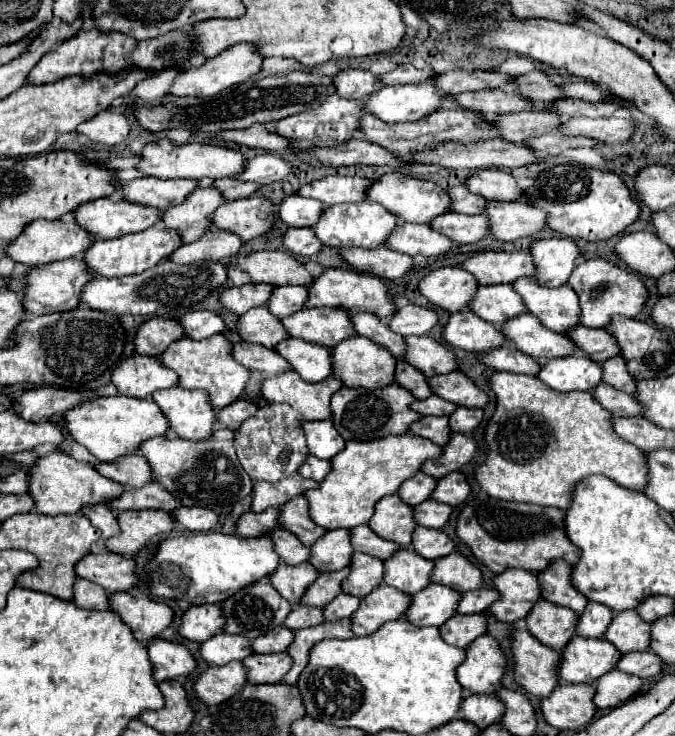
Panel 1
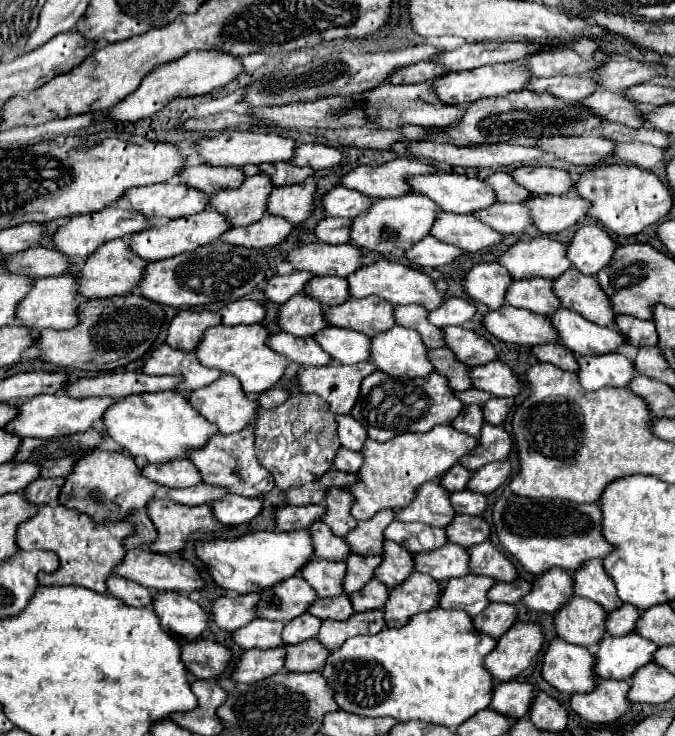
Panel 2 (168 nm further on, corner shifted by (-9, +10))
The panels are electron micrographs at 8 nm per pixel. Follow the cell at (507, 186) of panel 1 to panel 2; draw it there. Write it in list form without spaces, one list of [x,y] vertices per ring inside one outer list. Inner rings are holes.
[[[522,165],[510,171],[514,183],[528,189],[534,195],[550,193],[550,195],[564,195],[572,189],[574,181],[570,179],[570,173],[552,169],[552,167],[540,167],[540,165]]]

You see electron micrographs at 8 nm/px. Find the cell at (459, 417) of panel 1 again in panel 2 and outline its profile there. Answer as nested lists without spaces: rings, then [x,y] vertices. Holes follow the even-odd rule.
[[[492,397],[488,403],[482,405],[482,415],[484,415],[484,421],[490,423],[490,425],[502,425],[508,411],[514,407],[514,399],[498,399],[498,397]]]

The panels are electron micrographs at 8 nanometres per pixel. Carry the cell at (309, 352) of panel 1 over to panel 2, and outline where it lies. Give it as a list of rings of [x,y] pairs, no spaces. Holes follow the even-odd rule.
[[[326,327],[314,335],[314,341],[332,357],[336,363],[360,363],[368,359],[370,337],[356,333],[352,329]]]

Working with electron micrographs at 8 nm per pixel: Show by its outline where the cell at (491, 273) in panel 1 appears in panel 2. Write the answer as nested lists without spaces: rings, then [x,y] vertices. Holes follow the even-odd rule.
[[[536,237],[514,243],[496,261],[508,269],[512,279],[554,279],[570,267],[570,261],[564,257],[564,253],[566,247],[556,239]]]

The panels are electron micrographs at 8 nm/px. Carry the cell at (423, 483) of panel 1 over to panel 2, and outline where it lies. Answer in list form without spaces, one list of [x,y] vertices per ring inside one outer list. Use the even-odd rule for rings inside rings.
[[[454,465],[452,469],[448,469],[440,479],[440,487],[444,487],[446,491],[462,491],[466,489],[466,483],[468,483],[468,477],[470,477],[470,471],[464,469],[462,465]]]

